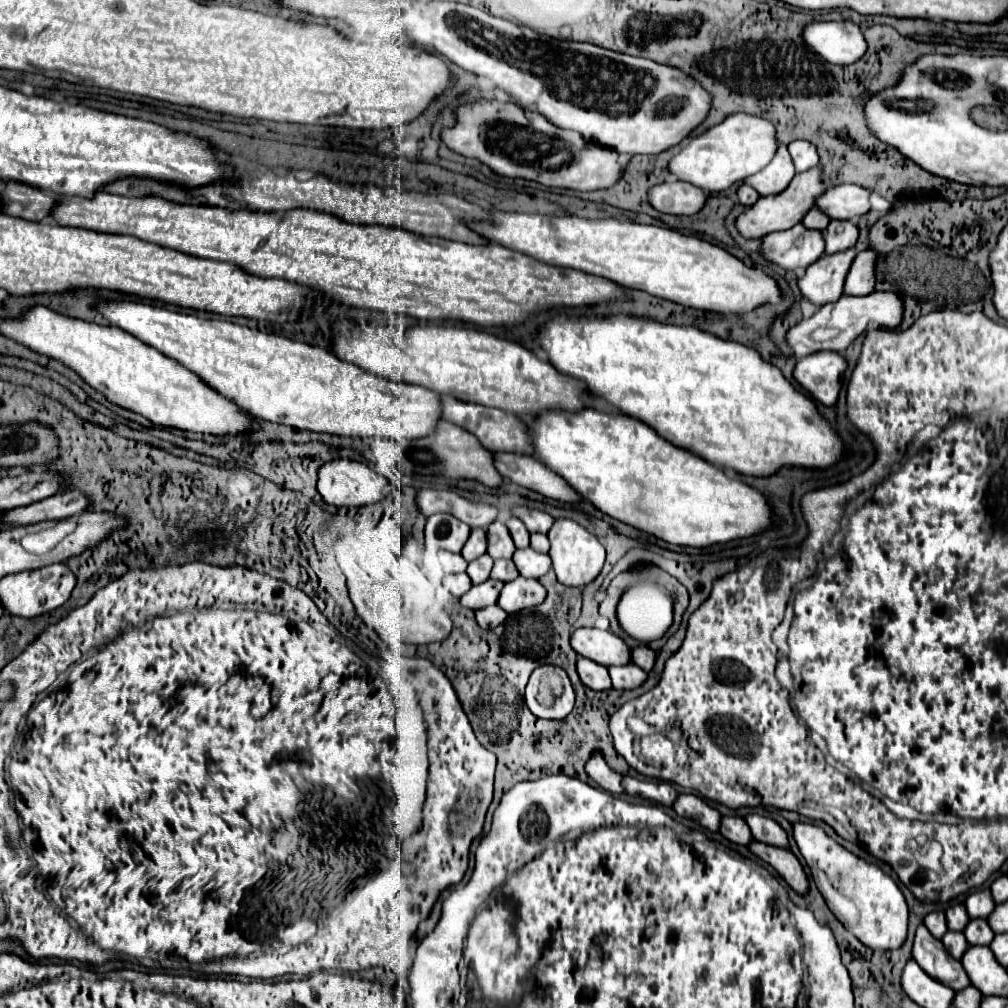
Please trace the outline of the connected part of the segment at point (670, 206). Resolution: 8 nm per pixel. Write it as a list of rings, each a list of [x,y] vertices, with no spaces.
[[[663,182],[649,188],[649,204],[665,214],[697,214],[703,208],[705,198],[703,190],[689,182]]]

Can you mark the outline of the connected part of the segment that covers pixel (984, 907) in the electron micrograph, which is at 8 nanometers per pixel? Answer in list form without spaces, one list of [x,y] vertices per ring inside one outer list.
[[[977,890],[967,896],[965,906],[967,906],[969,918],[987,918],[993,912],[995,902],[993,902],[989,890]]]

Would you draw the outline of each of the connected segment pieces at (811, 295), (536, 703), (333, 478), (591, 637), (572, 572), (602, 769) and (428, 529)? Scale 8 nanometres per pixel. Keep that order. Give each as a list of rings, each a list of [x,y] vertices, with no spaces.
[[[853,250],[839,252],[835,256],[821,256],[805,270],[805,276],[797,280],[801,296],[815,306],[839,300],[853,258],[855,258]]]
[[[539,666],[533,670],[525,690],[525,704],[537,718],[561,720],[573,710],[573,702],[575,692],[563,668]]]
[[[339,458],[339,460],[325,462],[319,468],[317,490],[323,496],[323,500],[327,504],[333,504],[333,506],[365,506],[365,504],[375,504],[375,502],[383,500],[387,494],[391,494],[393,488],[395,486],[385,476],[377,474],[375,470],[371,470],[363,462]]]
[[[577,628],[571,634],[571,646],[577,654],[595,660],[597,664],[627,664],[631,660],[629,646],[607,630],[597,628]]]
[[[557,518],[547,536],[551,542],[549,556],[553,560],[553,570],[561,584],[583,588],[585,584],[589,584],[597,578],[597,574],[601,572],[603,562],[605,562],[605,548],[589,530],[585,530],[581,524],[577,524],[571,518]]]
[[[593,754],[587,764],[585,764],[585,772],[589,774],[591,780],[595,780],[603,790],[611,792],[611,794],[621,794],[623,786],[621,786],[621,774],[615,772],[603,758],[601,754]]]
[[[435,514],[427,518],[425,524],[425,546],[445,548],[451,552],[461,552],[463,544],[469,538],[471,528],[461,520],[455,520],[451,514]]]

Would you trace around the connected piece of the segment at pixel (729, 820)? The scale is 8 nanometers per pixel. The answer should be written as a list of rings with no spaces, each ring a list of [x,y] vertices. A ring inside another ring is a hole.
[[[723,816],[719,832],[727,840],[731,840],[735,844],[743,844],[743,846],[747,846],[753,840],[751,830],[747,828],[747,822],[743,818],[739,818],[739,816]]]

